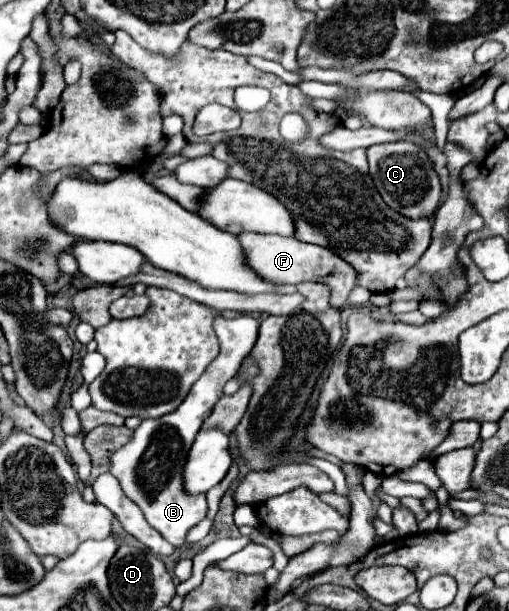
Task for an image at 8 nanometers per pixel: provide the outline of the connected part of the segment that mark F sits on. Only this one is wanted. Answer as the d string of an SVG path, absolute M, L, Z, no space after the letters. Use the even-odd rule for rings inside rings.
M242 233L238 235L238 241L246 251L246 263L250 263L250 269L256 275L262 275L262 279L270 283L284 283L284 285L286 283L298 285L306 281L326 283L330 287L330 305L334 309L342 309L346 305L346 297L356 283L356 271L326 247L302 243L294 237L258 235L258 233Z

